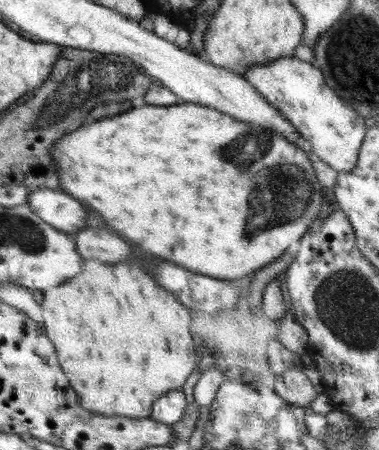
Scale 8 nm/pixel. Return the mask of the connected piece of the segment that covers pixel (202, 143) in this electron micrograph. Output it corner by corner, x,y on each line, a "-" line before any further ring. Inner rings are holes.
140,101
137,102
136,106
124,111
124,113
114,115
114,117
106,117
106,119
92,123
86,122
54,145
53,159
55,160
54,165
57,165
57,171
60,173
59,183
62,188
60,191
74,197
80,203
84,203
85,207
90,207
96,213
100,213
102,219
112,229
116,229
120,233
120,237
132,241
134,245
142,247
144,251
150,251
152,255
174,261
189,271
220,279
244,277
248,273
264,269
280,258
289,245
292,245
294,241
300,241
306,231
312,227
312,223
318,219
320,206
323,204
325,195
330,195
316,178
313,163
311,163
308,154
297,145
287,141
280,133
244,121
236,121
234,117
222,113
218,109
190,102
156,106
146,105
-
256,217
266,217
266,227
254,225

